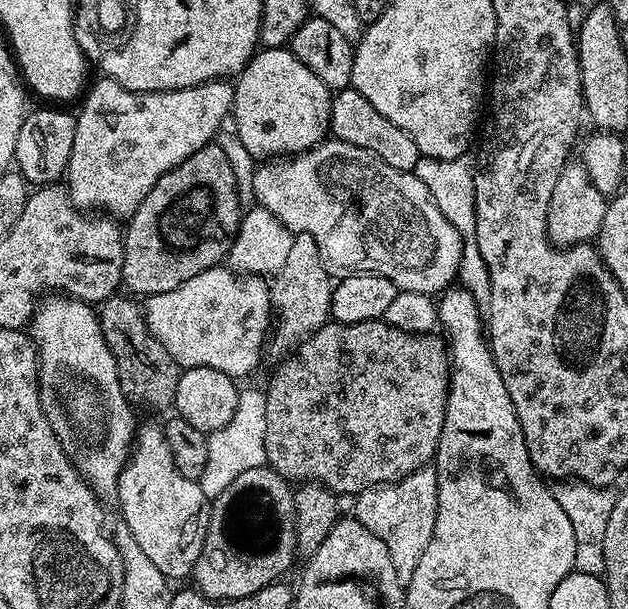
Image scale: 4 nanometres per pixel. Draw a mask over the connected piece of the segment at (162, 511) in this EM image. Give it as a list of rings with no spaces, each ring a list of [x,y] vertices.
[[[158,422],[144,423],[135,428],[134,438],[132,441],[132,449],[128,456],[128,462],[124,464],[120,479],[116,482],[116,494],[114,496],[115,502],[120,502],[120,515],[123,526],[130,529],[130,533],[134,537],[134,541],[138,541],[139,548],[142,553],[146,553],[146,557],[150,557],[151,563],[158,569],[162,569],[162,573],[169,581],[176,581],[176,579],[188,579],[192,574],[194,565],[198,561],[198,553],[202,553],[202,545],[206,541],[206,529],[208,528],[208,508],[210,500],[208,496],[202,493],[199,482],[190,477],[182,477],[182,473],[178,473],[178,465],[174,465],[174,453],[170,453],[170,445],[166,445],[166,437],[164,436],[164,428]]]

